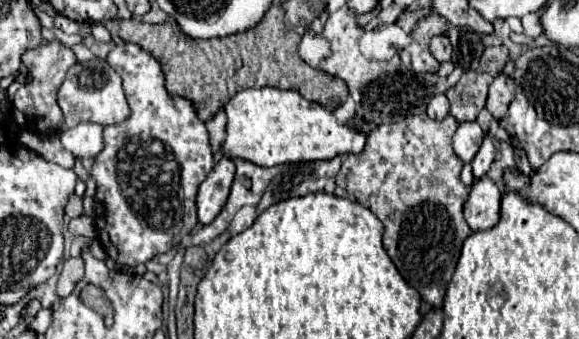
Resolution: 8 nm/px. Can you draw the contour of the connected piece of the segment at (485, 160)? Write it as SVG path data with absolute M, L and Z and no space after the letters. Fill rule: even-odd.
M485 132L483 144L481 144L481 148L479 148L477 156L475 156L475 158L473 158L473 162L471 162L471 166L473 166L473 174L475 174L475 180L479 180L481 176L485 176L485 174L487 174L487 170L489 170L489 166L491 166L493 158L495 158L493 138L491 138L491 134L489 134L489 132Z

